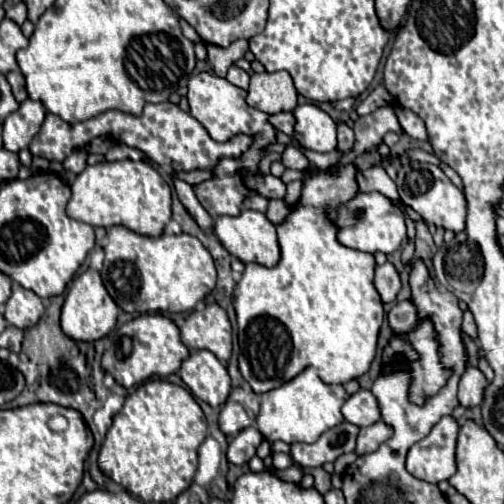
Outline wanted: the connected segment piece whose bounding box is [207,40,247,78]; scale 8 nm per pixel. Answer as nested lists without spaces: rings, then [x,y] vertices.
[[[239,40],[233,42],[227,48],[221,46],[207,46],[207,62],[213,66],[213,72],[221,78],[225,78],[229,66],[233,66],[237,60],[243,58],[243,54],[247,52],[247,40]]]

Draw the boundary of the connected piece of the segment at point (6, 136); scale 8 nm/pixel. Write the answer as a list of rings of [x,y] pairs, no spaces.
[[[27,98],[19,110],[9,114],[3,122],[3,148],[11,152],[19,152],[29,146],[33,136],[39,132],[45,120],[45,106],[37,100]]]

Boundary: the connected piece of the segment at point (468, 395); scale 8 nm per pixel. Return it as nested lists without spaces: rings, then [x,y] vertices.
[[[467,366],[467,370],[461,376],[461,382],[459,382],[459,402],[465,408],[479,406],[483,402],[487,384],[489,382],[485,380],[483,372],[477,366]]]

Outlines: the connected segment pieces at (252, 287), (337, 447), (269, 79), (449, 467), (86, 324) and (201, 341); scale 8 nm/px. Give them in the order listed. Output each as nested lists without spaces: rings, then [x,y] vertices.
[[[345,166],[341,168],[341,172],[337,176],[329,176],[327,172],[321,172],[321,170],[315,170],[315,174],[311,178],[305,180],[305,186],[303,186],[303,192],[301,192],[301,200],[299,204],[291,210],[291,214],[285,218],[283,224],[277,226],[277,234],[279,234],[279,244],[281,244],[281,260],[275,268],[265,268],[265,266],[259,266],[259,264],[247,264],[245,266],[245,272],[243,272],[243,278],[239,280],[239,284],[235,286],[235,294],[233,294],[233,306],[235,306],[235,312],[237,312],[237,324],[239,324],[239,372],[241,376],[249,382],[249,386],[253,388],[255,394],[265,394],[265,392],[271,392],[287,382],[291,382],[299,372],[303,372],[307,366],[315,366],[319,370],[319,378],[325,382],[325,384],[347,384],[349,380],[357,380],[361,378],[369,368],[371,368],[371,362],[375,358],[375,352],[377,352],[377,338],[379,338],[379,330],[381,330],[381,324],[385,320],[385,310],[383,310],[383,302],[373,286],[373,270],[375,270],[375,260],[373,260],[373,254],[363,254],[359,250],[351,250],[351,248],[345,248],[337,242],[337,236],[335,236],[335,226],[325,218],[325,208],[327,206],[339,206],[347,200],[351,200],[353,196],[357,194],[357,184],[355,184],[355,166]]]
[[[343,422],[331,430],[327,430],[313,444],[291,444],[291,460],[301,468],[323,466],[325,462],[335,462],[341,454],[349,454],[355,450],[355,438],[359,434],[359,426],[351,426]]]
[[[261,72],[251,76],[247,104],[265,114],[291,112],[297,106],[297,90],[287,72]]]
[[[443,416],[429,436],[413,444],[407,454],[407,470],[429,484],[449,480],[455,472],[455,444],[459,424],[453,416]]]
[[[89,268],[81,276],[77,276],[69,286],[69,292],[65,296],[65,304],[61,310],[61,326],[69,338],[83,340],[83,342],[95,342],[113,330],[117,322],[117,314],[119,314],[119,308],[113,302],[113,298],[107,294],[99,272]]]
[[[207,304],[203,312],[191,312],[181,328],[181,340],[187,348],[211,350],[221,362],[231,356],[231,322],[217,304]]]

